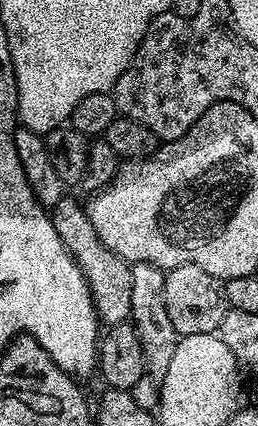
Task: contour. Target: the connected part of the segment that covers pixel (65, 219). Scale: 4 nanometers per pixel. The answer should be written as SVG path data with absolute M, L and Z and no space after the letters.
M62 195L59 203L51 206L51 216L59 239L63 239L63 247L67 247L67 251L73 256L73 262L77 264L89 285L93 309L98 318L104 324L106 321L106 326L109 327L126 324L130 320L133 265L115 255L115 251L111 251L111 247L107 247L103 239L95 235L95 227L91 227L89 210L82 202L80 205L75 198Z

